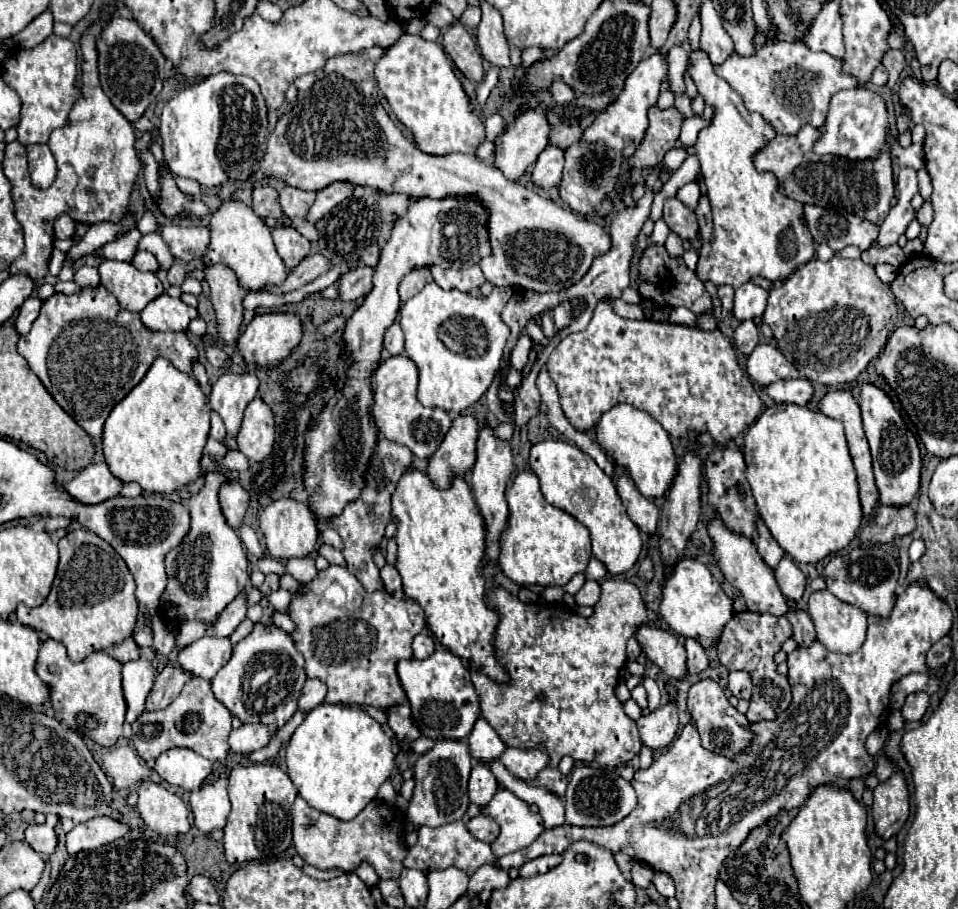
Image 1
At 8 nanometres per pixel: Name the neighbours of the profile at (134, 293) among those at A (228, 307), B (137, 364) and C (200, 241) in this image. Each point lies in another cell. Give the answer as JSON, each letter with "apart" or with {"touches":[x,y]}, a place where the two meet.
{"A":"apart","B":{"touches":[117,300]},"C":"apart"}

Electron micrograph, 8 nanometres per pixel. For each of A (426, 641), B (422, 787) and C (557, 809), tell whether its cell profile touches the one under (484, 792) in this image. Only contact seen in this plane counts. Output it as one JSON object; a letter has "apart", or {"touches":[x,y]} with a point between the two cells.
{"A":"apart","B":{"touches":[467,781]},"C":{"touches":[491,772]}}

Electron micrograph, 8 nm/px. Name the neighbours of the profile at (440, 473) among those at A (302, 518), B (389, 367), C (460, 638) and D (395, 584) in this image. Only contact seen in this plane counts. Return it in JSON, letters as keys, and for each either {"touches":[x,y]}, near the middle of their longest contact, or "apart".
{"A":"apart","B":{"touches":[443,437]},"C":{"touches":[435,483]},"D":"apart"}

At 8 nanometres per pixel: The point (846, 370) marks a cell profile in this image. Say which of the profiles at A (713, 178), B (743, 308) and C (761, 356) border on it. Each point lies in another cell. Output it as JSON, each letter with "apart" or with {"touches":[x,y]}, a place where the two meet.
{"A":{"touches":[795,270]},"B":{"touches":[766,304]},"C":{"touches":[787,359]}}

